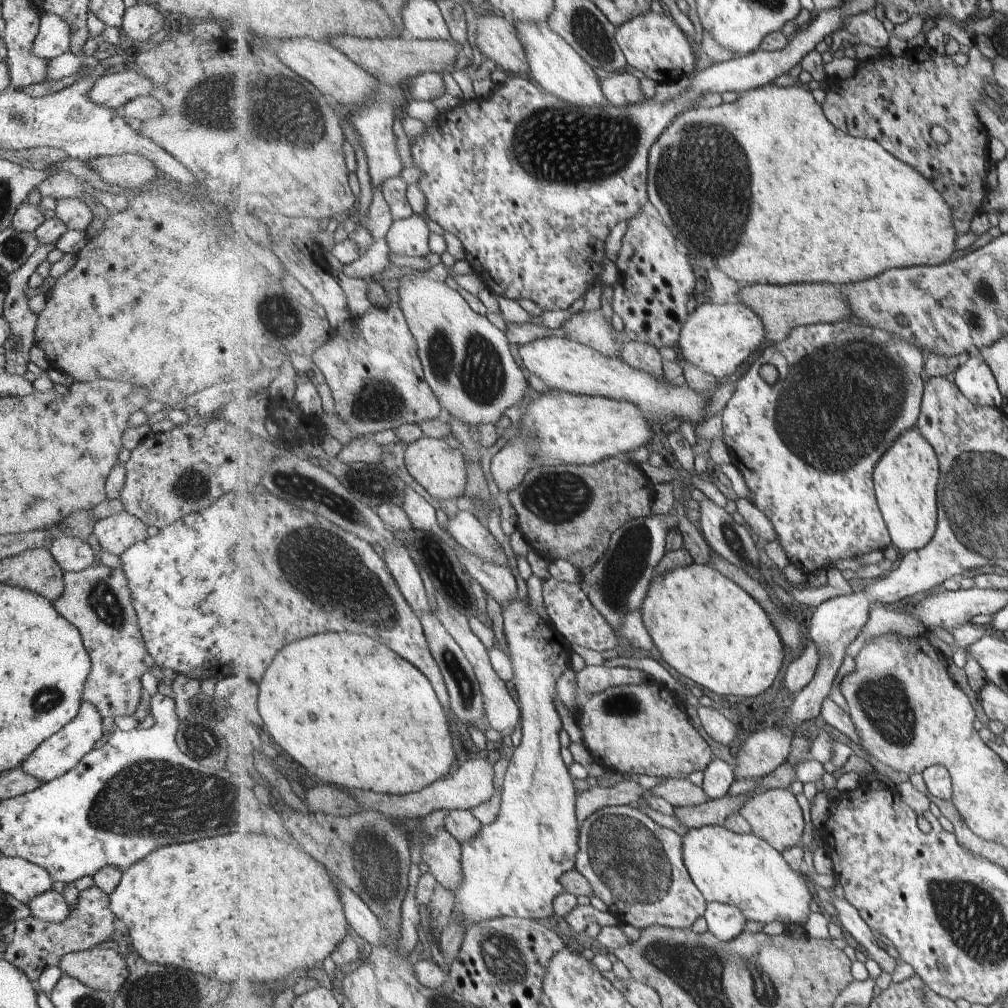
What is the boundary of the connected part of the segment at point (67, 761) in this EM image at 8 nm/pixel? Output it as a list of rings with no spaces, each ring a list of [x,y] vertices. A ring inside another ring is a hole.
[[[81,702],[75,717],[60,730],[51,734],[49,738],[45,738],[29,756],[25,756],[18,765],[18,769],[33,776],[33,778],[37,778],[37,780],[41,780],[41,784],[59,778],[77,766],[79,760],[93,749],[97,740],[101,739],[101,721],[102,718],[93,708],[93,704]]]

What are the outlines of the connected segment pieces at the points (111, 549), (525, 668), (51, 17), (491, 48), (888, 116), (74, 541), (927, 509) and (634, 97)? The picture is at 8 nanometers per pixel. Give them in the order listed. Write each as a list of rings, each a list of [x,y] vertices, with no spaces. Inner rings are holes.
[[[125,511],[95,520],[91,532],[99,549],[118,557],[129,546],[147,537],[143,522]]]
[[[515,596],[515,600],[511,600],[507,606],[502,607],[502,617],[505,624],[505,640],[514,670],[514,678],[512,679],[512,682],[516,687],[522,710],[522,743],[515,749],[516,751],[513,755],[510,756],[509,769],[505,783],[503,784],[503,790],[501,791],[502,804],[499,817],[495,822],[493,822],[493,824],[484,825],[483,830],[481,830],[481,834],[477,834],[477,838],[473,838],[471,842],[461,844],[463,852],[463,874],[465,874],[465,880],[463,880],[463,886],[461,886],[461,890],[459,890],[459,892],[451,891],[450,893],[453,894],[453,898],[457,900],[457,906],[455,906],[454,911],[459,912],[459,916],[462,915],[462,923],[466,930],[472,924],[479,924],[479,922],[485,922],[485,920],[497,919],[499,917],[520,917],[545,922],[556,913],[556,899],[567,893],[567,890],[565,890],[564,876],[576,869],[577,854],[579,854],[581,850],[581,826],[579,826],[579,822],[577,822],[578,791],[575,790],[573,778],[571,778],[571,774],[569,774],[569,766],[565,765],[565,762],[563,762],[563,756],[561,756],[559,732],[563,730],[563,722],[561,722],[561,716],[559,716],[557,706],[555,706],[555,700],[561,700],[559,681],[569,669],[571,658],[573,656],[571,647],[569,646],[570,644],[564,636],[559,634],[559,631],[556,630],[556,627],[552,622],[542,619],[541,616],[531,608],[528,596],[526,600]]]
[[[43,12],[37,34],[31,42],[31,54],[43,60],[60,57],[68,52],[69,38],[71,38],[69,24],[55,14]]]
[[[491,13],[479,16],[476,27],[476,46],[487,59],[509,73],[529,72],[524,43],[513,21]]]
[[[923,46],[921,49],[908,48],[901,56],[885,56],[879,60],[868,58],[859,64],[859,70],[851,78],[833,78],[826,76],[827,89],[825,101],[821,104],[824,112],[836,128],[845,134],[861,139],[868,138],[879,142],[881,146],[899,158],[901,162],[913,166],[921,172],[933,186],[945,196],[945,202],[953,210],[953,226],[957,234],[964,235],[971,228],[971,220],[981,211],[983,198],[987,194],[987,172],[989,172],[990,133],[981,123],[977,114],[977,102],[983,102],[983,93],[987,84],[997,85],[993,62],[979,48],[973,46],[969,52],[969,66],[959,66],[952,57],[937,54]],[[935,126],[943,126],[949,132],[949,142],[935,142],[931,132]]]
[[[73,536],[56,537],[47,550],[62,572],[78,572],[96,562],[97,552],[86,541]]]
[[[917,426],[901,434],[873,468],[873,486],[879,510],[887,524],[893,545],[902,554],[920,551],[936,537],[940,477],[941,468],[937,452],[923,438]]]
[[[629,70],[614,73],[610,78],[601,79],[605,98],[614,106],[627,106],[633,102],[645,102],[647,96],[641,88],[641,80],[630,74]]]

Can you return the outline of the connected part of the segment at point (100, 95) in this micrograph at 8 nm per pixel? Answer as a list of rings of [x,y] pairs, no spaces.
[[[121,70],[102,75],[93,82],[93,86],[87,92],[87,98],[95,102],[97,106],[118,110],[125,102],[137,98],[137,96],[148,96],[151,93],[152,84],[145,76],[133,72],[133,70]]]

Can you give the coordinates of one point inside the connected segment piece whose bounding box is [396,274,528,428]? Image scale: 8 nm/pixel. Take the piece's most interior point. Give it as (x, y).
(468, 362)

